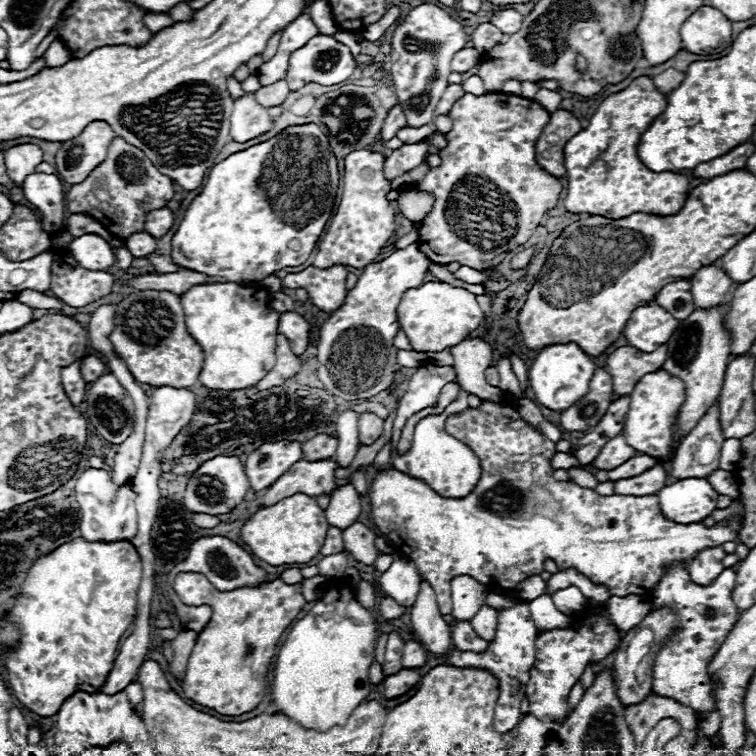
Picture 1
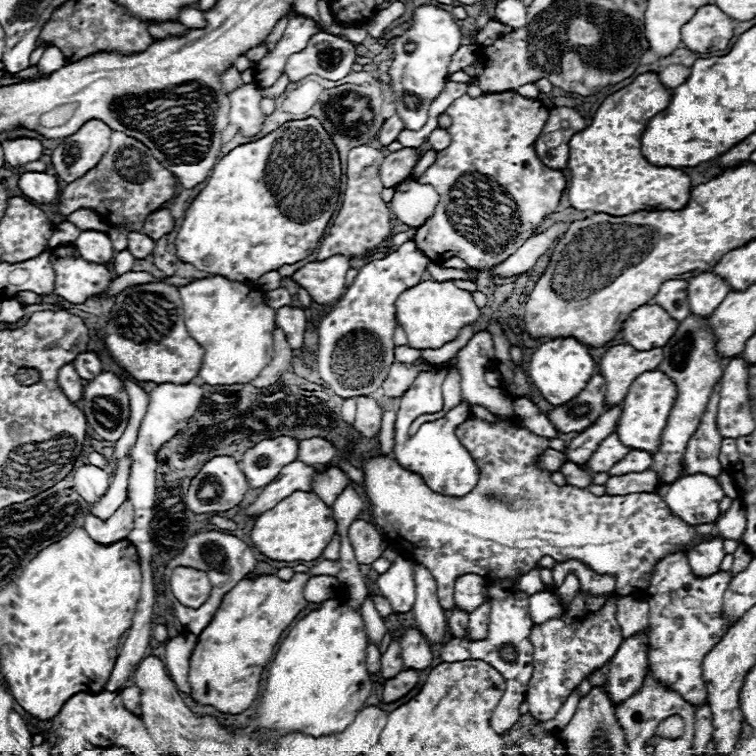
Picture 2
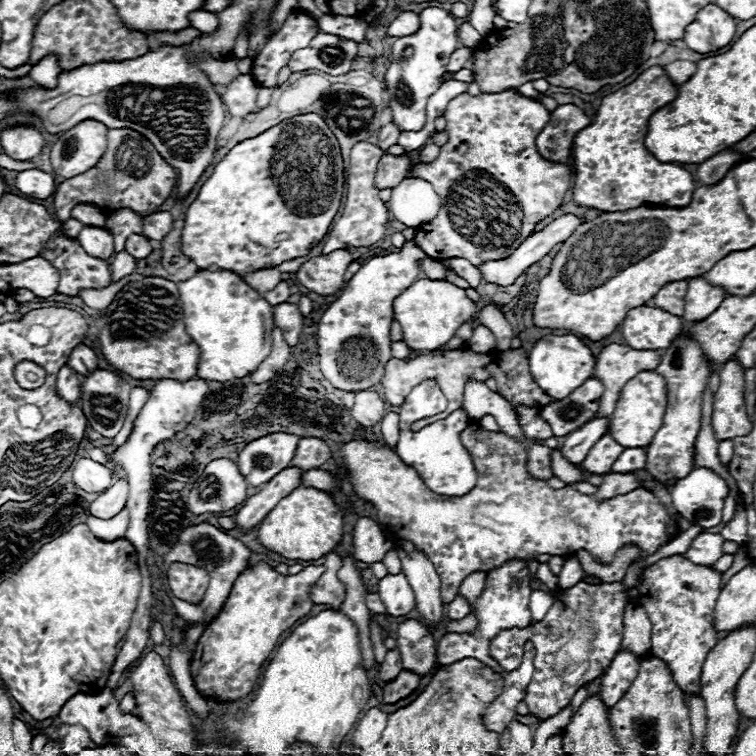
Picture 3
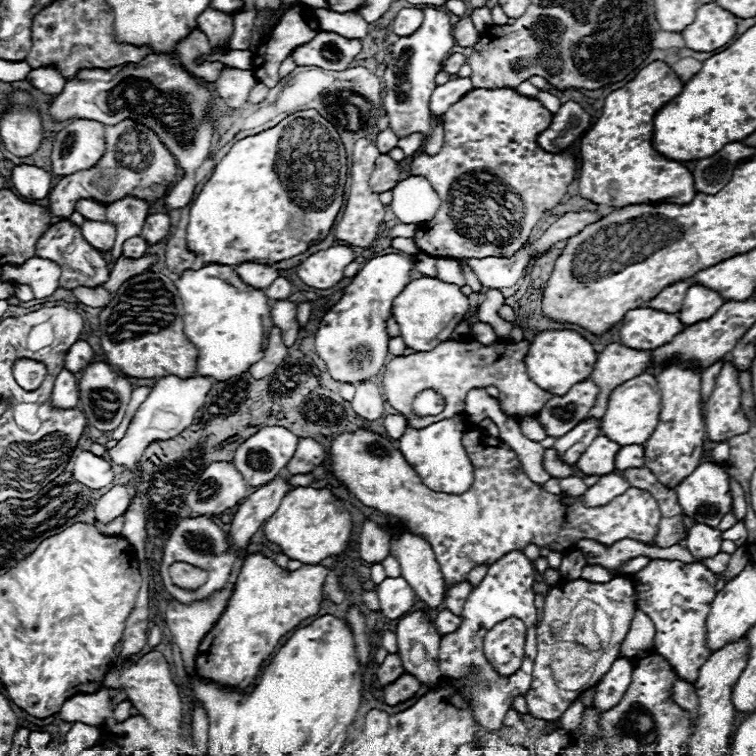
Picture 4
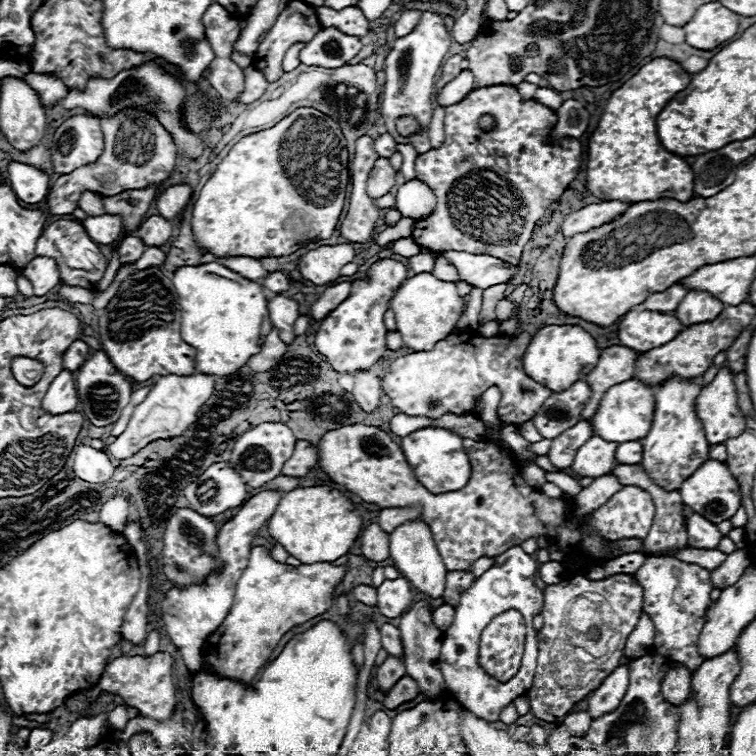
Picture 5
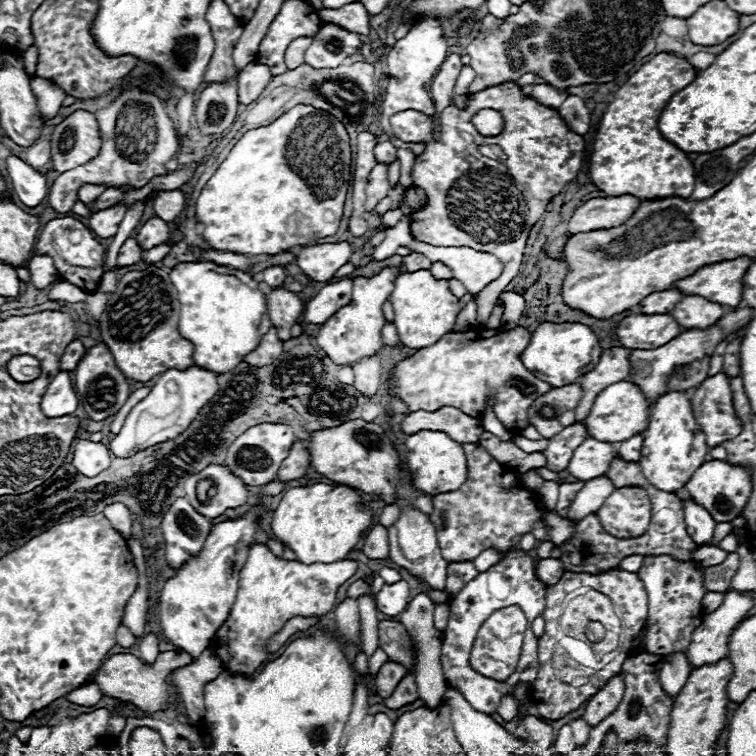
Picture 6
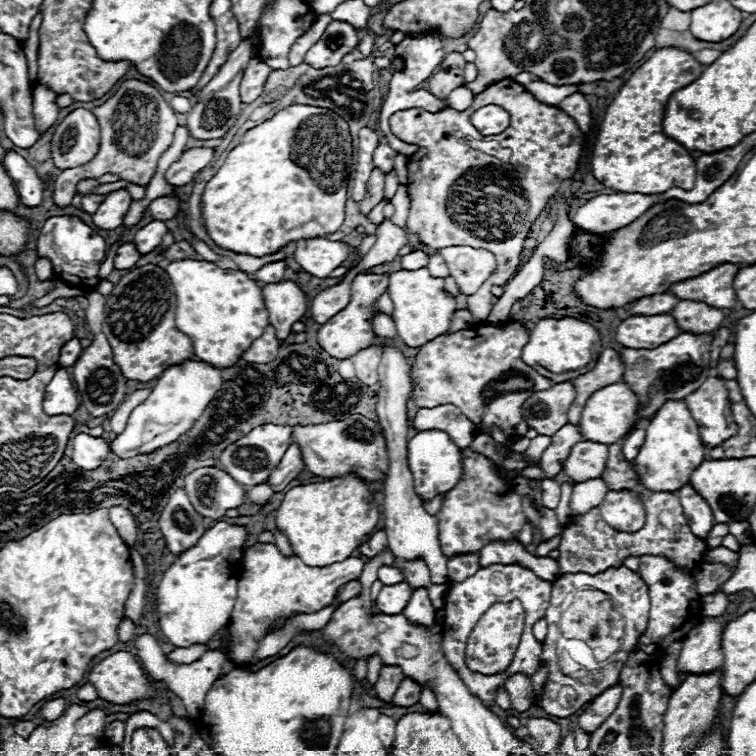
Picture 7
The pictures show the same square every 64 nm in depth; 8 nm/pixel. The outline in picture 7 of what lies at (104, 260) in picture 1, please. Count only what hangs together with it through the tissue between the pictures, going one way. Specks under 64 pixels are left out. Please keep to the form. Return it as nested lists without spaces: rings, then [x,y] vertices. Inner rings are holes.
[[[124,188],[114,190],[114,192],[106,194],[106,200],[92,214],[92,222],[96,224],[96,228],[114,230],[124,222],[124,216],[130,210],[130,204],[132,204],[132,198],[130,198],[128,190],[124,190]]]

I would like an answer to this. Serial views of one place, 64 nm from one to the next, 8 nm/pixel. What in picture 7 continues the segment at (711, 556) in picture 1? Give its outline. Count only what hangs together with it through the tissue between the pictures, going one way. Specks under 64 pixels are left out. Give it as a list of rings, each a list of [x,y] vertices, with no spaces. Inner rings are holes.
[[[688,482],[682,488],[676,490],[676,496],[680,498],[680,504],[684,508],[684,514],[688,518],[690,530],[698,536],[698,538],[706,538],[708,532],[712,530],[712,526],[716,524],[710,506],[706,504],[706,500],[702,496],[698,496],[698,492],[694,492],[694,486]]]

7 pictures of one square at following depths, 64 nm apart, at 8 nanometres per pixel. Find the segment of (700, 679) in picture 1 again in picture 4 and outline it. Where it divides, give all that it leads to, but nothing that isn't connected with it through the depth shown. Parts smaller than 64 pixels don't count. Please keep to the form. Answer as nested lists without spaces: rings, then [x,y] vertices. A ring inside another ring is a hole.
[[[650,560],[632,576],[638,592],[638,608],[650,616],[656,628],[654,650],[664,656],[678,676],[694,682],[700,666],[708,660],[706,618],[716,596],[716,574],[702,564],[684,564],[680,560]]]

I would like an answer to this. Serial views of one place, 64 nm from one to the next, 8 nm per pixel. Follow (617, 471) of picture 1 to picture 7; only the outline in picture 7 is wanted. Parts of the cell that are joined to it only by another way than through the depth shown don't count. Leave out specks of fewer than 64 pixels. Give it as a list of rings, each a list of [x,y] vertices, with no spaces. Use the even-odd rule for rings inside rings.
[[[638,428],[638,430],[634,430],[626,440],[624,440],[624,446],[622,446],[622,454],[624,454],[624,458],[626,460],[634,460],[636,458],[636,454],[638,454],[638,450],[640,450],[640,446],[644,444],[644,436],[646,436],[646,430],[644,428]]]

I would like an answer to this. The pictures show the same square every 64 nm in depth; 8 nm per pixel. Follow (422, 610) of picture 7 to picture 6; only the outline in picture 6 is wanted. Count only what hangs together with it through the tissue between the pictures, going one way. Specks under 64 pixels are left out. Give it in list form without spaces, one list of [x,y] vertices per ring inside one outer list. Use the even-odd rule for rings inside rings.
[[[420,592],[410,600],[406,610],[398,618],[406,626],[406,630],[410,632],[410,636],[416,642],[416,648],[418,648],[418,662],[416,662],[414,678],[416,678],[416,684],[418,684],[420,700],[424,700],[424,704],[428,708],[436,708],[440,704],[440,698],[442,698],[444,690],[446,690],[446,682],[444,682],[444,674],[442,674],[442,666],[440,666],[440,646],[442,646],[440,636],[442,636],[442,632],[434,628],[434,604],[424,592]]]

